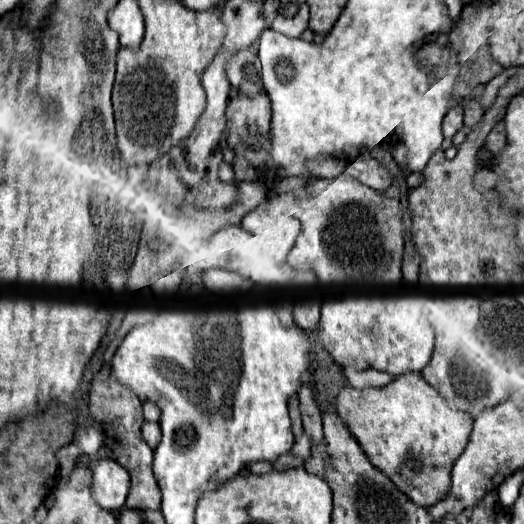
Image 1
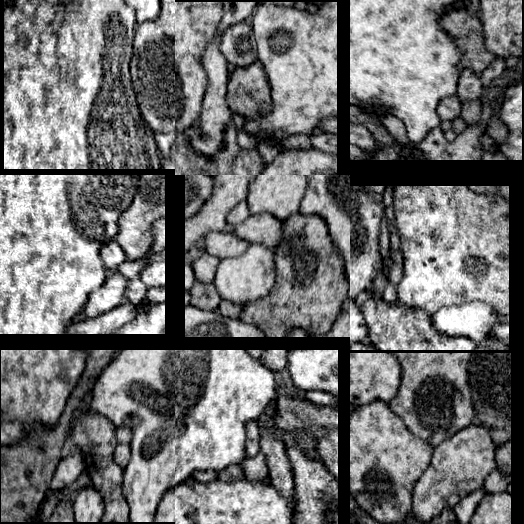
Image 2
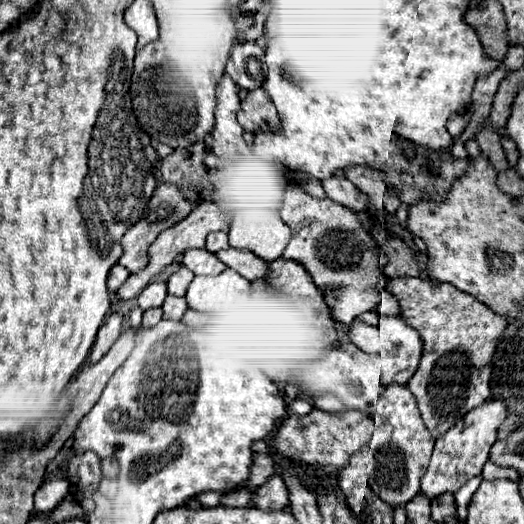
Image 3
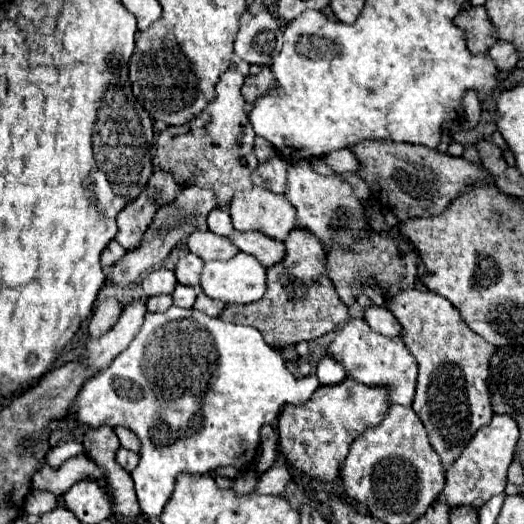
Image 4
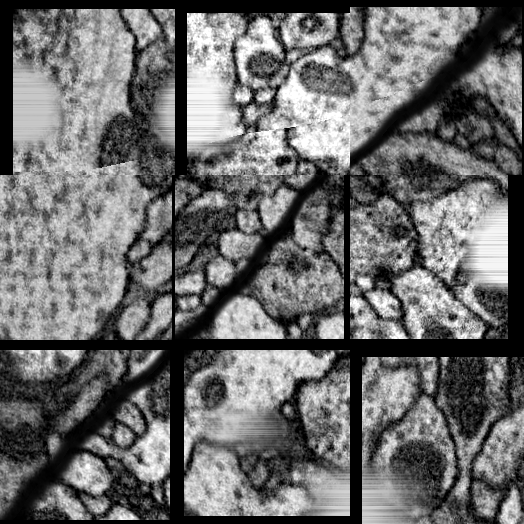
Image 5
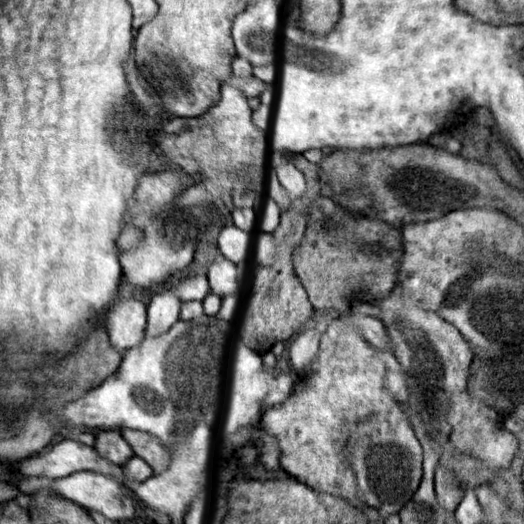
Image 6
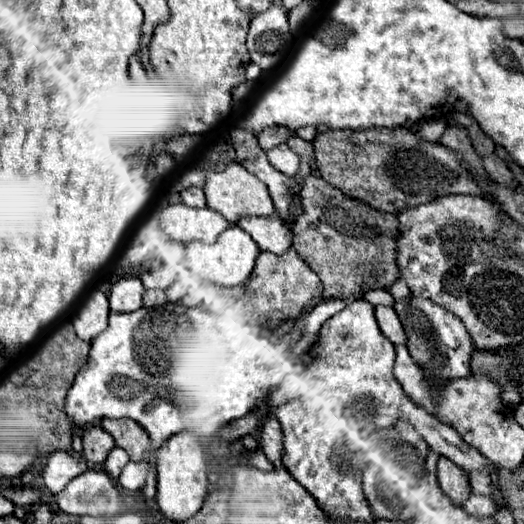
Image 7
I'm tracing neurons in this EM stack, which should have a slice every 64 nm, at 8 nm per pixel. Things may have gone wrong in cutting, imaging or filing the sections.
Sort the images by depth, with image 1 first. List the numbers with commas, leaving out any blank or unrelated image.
1, 2, 3, 4, 5, 6, 7

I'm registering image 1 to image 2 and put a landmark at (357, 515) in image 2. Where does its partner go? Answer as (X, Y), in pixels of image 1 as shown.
(394, 497)

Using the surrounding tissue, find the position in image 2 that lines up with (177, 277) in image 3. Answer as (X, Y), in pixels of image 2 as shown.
(204, 263)

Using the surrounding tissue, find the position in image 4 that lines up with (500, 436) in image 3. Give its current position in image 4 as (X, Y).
(517, 454)

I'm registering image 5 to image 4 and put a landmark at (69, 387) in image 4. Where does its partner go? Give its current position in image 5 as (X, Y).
(99, 394)

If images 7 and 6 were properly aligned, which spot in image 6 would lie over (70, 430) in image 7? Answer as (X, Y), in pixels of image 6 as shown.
(84, 426)

